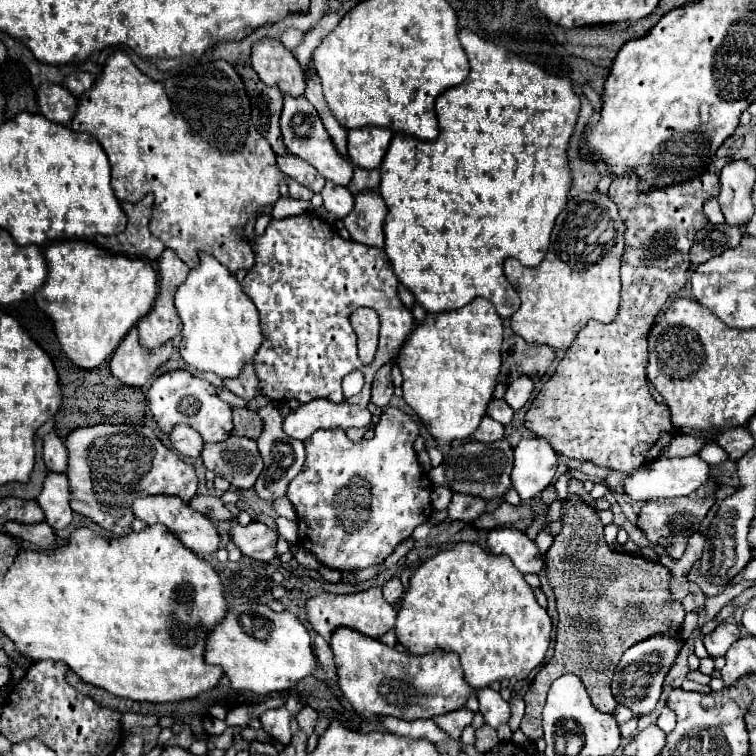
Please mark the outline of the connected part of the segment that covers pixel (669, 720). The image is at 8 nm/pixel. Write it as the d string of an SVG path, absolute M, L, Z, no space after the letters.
M666 706L666 708L662 708L662 712L660 712L660 716L658 716L656 724L658 724L658 726L660 726L660 730L664 730L666 734L668 734L668 732L672 732L672 730L674 730L674 726L676 726L676 714Z

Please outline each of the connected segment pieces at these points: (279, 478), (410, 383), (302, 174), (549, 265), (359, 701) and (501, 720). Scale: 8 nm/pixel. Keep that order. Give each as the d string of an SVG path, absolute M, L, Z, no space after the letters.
M264 406L258 410L258 414L262 418L262 434L258 436L256 442L258 442L260 454L264 458L264 470L256 480L256 496L272 502L272 500L282 498L286 494L290 480L302 470L302 464L306 460L306 452L304 452L304 444L300 440L292 440L282 432L282 416L280 416L278 408Z
M476 298L468 306L458 310L426 314L424 322L416 324L416 328L410 332L410 338L406 338L406 342L402 344L402 350L396 358L396 364L404 378L402 396L440 444L450 444L452 440L464 440L472 436L480 420L486 416L486 406L492 400L492 390L498 382L502 366L502 330L502 318L494 310L494 306L486 298Z
M284 154L276 158L278 158L278 168L282 168L282 174L286 174L288 178L304 184L312 192L320 192L324 188L326 180L318 174L318 170L314 170L314 166L302 162L302 158L294 158L294 154Z
M598 192L570 198L566 208L556 218L556 224L550 236L548 254L536 268L522 266L514 258L508 258L504 262L504 276L516 288L522 300L520 308L510 318L512 330L532 346L546 344L554 350L568 350L576 334L580 332L580 328L586 326L588 320L610 324L614 316L618 314L622 252L624 252L624 224L620 220L616 204L608 196L602 196Z
M338 628L332 634L330 648L338 672L338 686L362 718L394 716L402 720L432 718L434 714L446 714L466 704L472 688L464 682L458 654L446 650L434 650L424 656L412 656L398 652L382 644L380 640L366 638L350 628Z
M492 688L478 690L478 702L480 702L480 714L484 716L488 726L498 728L500 724L506 724L510 720L510 706L496 690Z

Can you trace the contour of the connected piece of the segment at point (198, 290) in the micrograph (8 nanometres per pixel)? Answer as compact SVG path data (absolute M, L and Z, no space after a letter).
M200 254L200 266L192 268L178 286L176 310L184 324L180 356L198 370L210 370L220 378L236 378L244 366L244 358L252 358L262 344L256 306L242 292L234 274L210 254Z

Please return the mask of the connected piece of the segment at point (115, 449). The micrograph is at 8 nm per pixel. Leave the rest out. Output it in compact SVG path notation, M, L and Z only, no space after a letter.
M86 426L76 428L66 438L70 506L74 512L94 520L114 536L132 532L132 502L150 494L172 494L184 502L196 494L198 478L194 466L180 460L166 448L148 426Z

